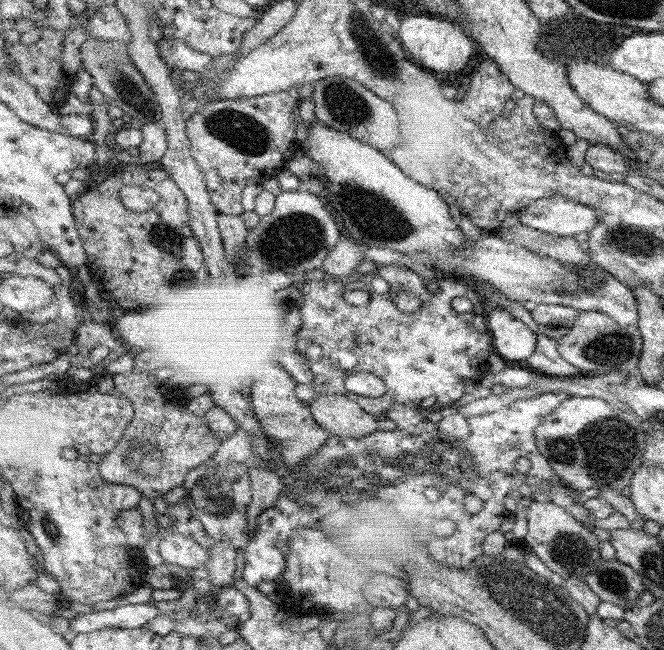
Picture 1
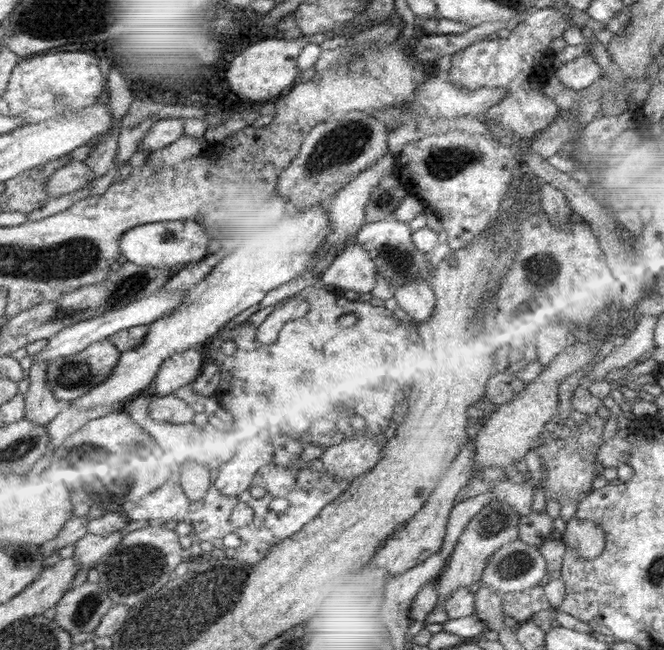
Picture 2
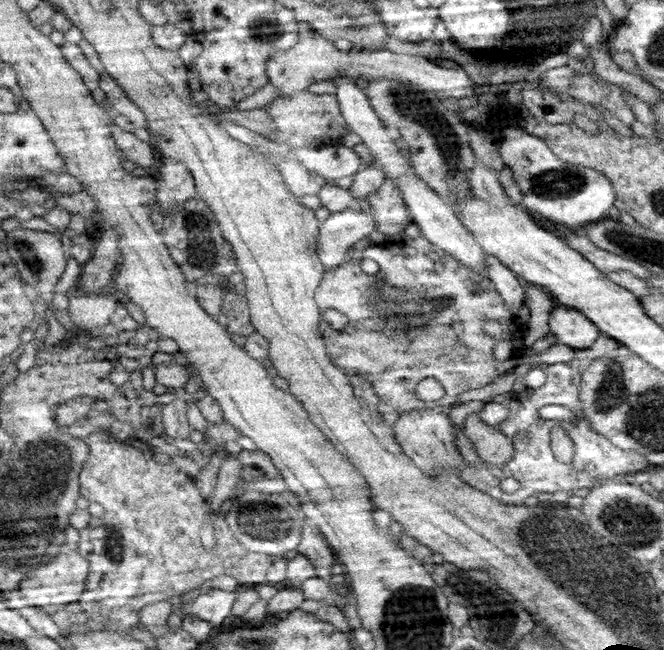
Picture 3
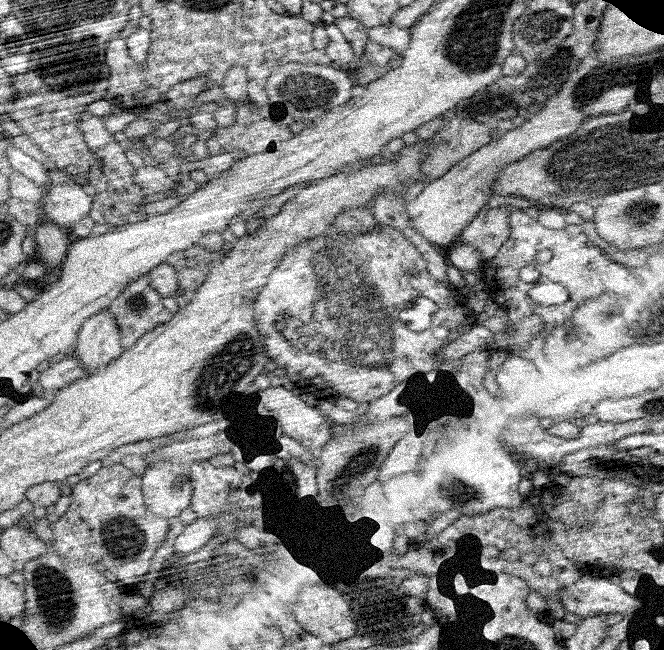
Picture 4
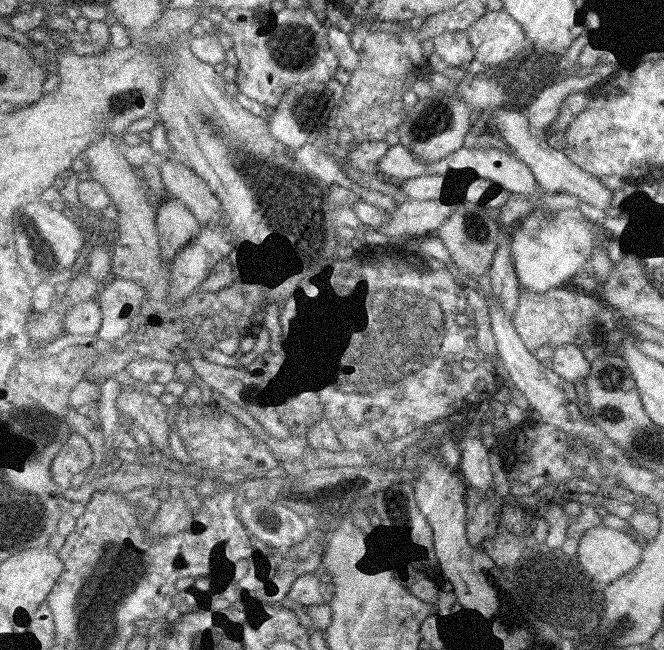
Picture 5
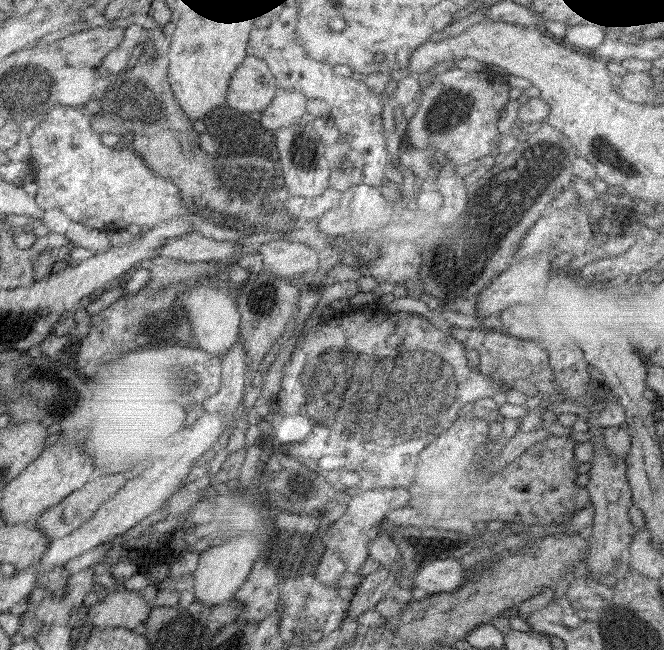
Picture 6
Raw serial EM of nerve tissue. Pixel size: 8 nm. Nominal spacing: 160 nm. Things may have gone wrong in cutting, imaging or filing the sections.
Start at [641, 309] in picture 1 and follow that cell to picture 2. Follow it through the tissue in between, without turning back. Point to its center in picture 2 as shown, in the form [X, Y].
[41, 404]

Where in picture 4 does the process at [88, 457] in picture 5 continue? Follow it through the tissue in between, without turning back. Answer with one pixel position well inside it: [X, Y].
[207, 14]

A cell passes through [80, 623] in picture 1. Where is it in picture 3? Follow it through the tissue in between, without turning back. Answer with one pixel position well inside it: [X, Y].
[212, 606]

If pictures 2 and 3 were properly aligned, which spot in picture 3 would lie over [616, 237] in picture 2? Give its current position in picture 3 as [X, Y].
[127, 194]

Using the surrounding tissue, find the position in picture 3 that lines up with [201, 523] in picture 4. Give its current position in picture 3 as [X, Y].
[334, 79]

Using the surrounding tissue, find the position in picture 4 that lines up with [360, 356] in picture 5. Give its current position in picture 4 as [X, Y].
[328, 281]

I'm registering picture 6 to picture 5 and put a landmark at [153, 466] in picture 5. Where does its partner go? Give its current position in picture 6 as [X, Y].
[586, 519]

